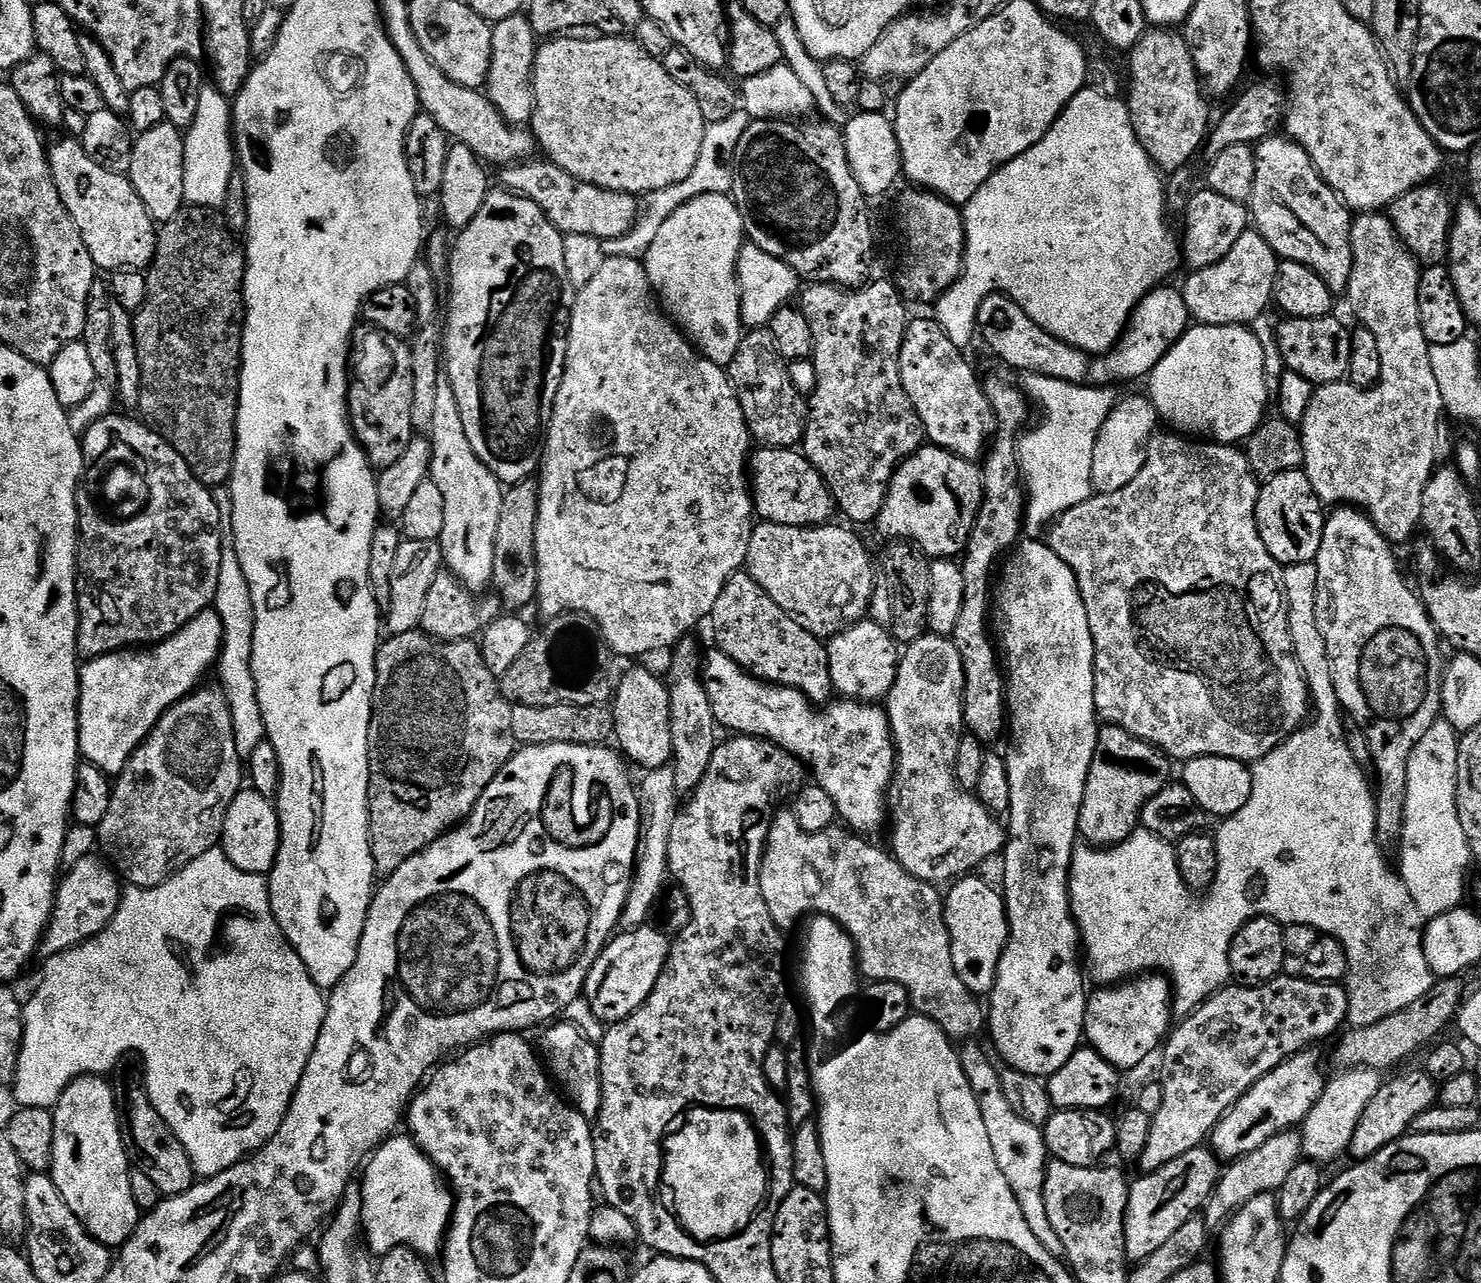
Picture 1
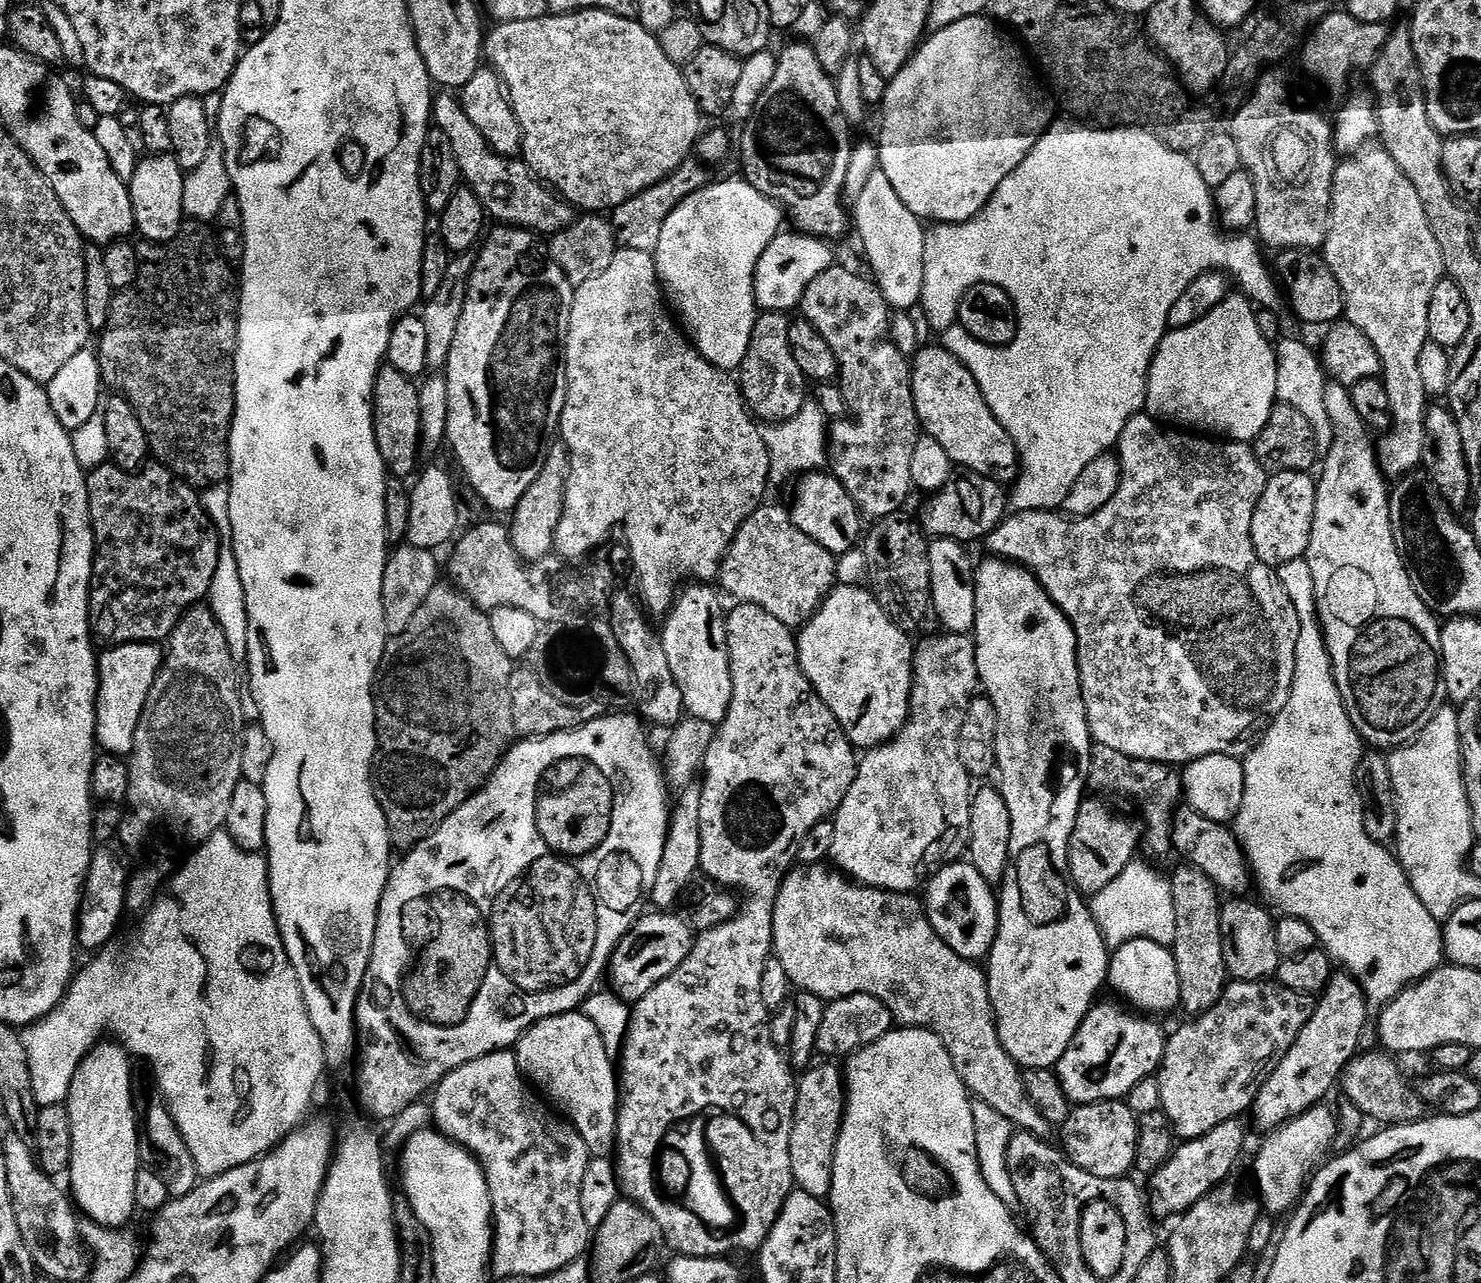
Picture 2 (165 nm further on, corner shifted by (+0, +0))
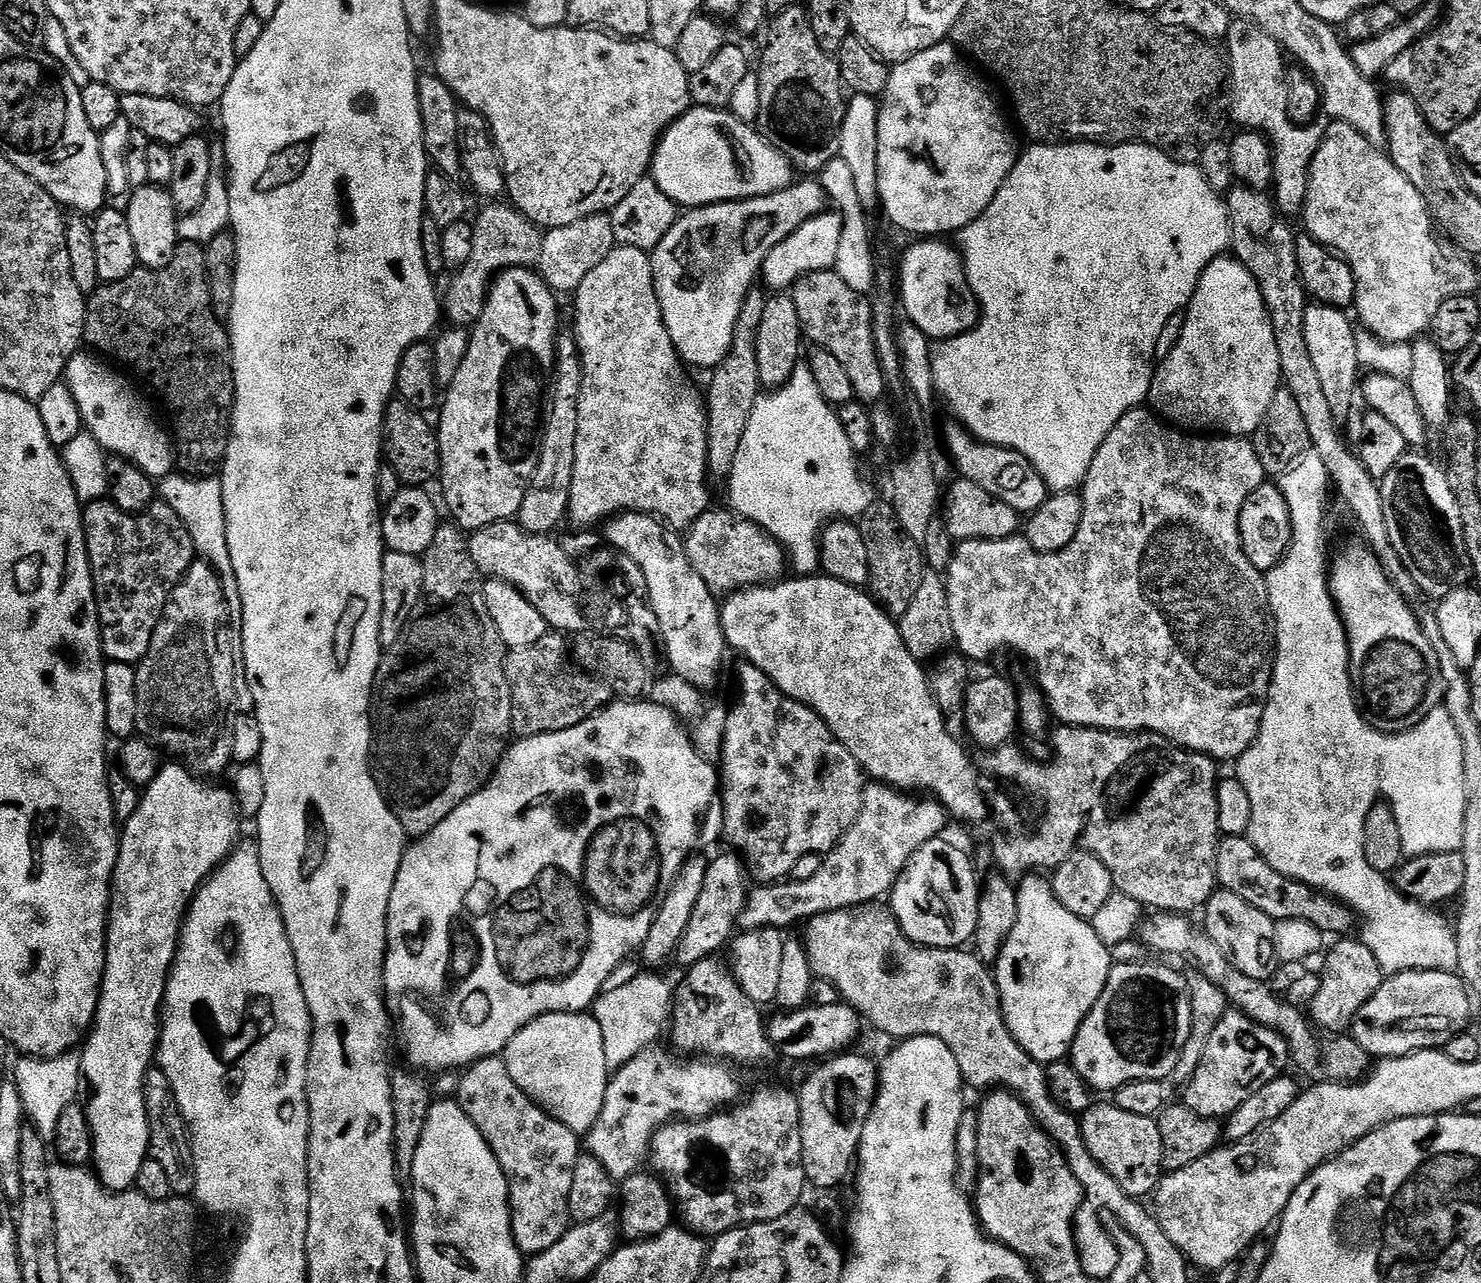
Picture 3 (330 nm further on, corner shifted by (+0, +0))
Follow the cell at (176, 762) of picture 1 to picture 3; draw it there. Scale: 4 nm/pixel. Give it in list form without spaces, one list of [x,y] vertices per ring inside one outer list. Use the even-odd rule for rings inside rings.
[[[194,562],[170,594],[166,610],[154,630],[146,658],[135,665],[136,731],[151,740],[161,753],[170,755],[191,768],[201,778],[220,778],[232,759],[232,703],[236,700],[238,644],[234,639],[234,622],[226,606],[222,578],[207,562]]]

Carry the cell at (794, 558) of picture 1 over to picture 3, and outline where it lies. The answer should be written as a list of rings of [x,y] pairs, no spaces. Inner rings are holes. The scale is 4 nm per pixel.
[[[731,510],[704,512],[687,529],[683,542],[694,570],[702,574],[706,586],[710,586],[717,594],[731,594],[745,588],[771,584],[779,581],[786,572],[783,546],[766,530],[754,522],[743,520]]]

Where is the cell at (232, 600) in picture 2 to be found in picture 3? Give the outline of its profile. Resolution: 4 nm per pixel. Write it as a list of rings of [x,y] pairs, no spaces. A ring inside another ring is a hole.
[[[169,474],[159,481],[158,496],[163,503],[170,506],[170,510],[174,510],[174,514],[184,519],[184,525],[188,527],[188,533],[197,553],[211,564],[222,578],[222,590],[226,594],[226,606],[230,610],[230,618],[233,622],[243,620],[238,582],[234,574],[234,566],[230,562],[230,550],[226,538],[226,510],[219,479],[215,475],[195,477]]]

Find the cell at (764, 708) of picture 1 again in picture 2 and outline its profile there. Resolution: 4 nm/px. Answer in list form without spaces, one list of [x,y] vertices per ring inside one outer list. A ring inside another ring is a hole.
[[[704,582],[685,587],[677,595],[671,612],[663,621],[664,628],[662,627],[666,659],[670,662],[674,682],[678,682],[678,690],[682,690],[684,711],[704,726],[719,726],[726,718],[732,701],[726,608],[720,605],[720,600],[716,597],[717,589],[713,588]]]

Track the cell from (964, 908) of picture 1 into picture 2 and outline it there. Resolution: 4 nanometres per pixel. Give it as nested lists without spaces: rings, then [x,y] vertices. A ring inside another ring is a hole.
[[[948,862],[932,876],[928,884],[928,893],[923,893],[924,911],[930,918],[930,926],[964,960],[980,962],[992,950],[996,940],[996,931],[1000,925],[998,896],[990,885],[978,874],[970,862]]]

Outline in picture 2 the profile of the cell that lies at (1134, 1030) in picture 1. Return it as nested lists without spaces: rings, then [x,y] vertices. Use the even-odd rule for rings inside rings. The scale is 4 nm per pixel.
[[[1149,940],[1126,942],[1111,953],[1108,961],[1107,987],[1117,992],[1121,1001],[1127,1002],[1137,1013],[1160,1014],[1180,1008],[1178,962],[1171,947]]]

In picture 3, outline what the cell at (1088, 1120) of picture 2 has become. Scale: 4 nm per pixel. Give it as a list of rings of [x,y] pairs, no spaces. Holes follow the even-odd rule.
[[[1114,1102],[1108,1104],[1093,1103],[1079,1117],[1082,1138],[1086,1138],[1086,1147],[1090,1154],[1122,1186],[1127,1196],[1133,1198],[1151,1197],[1160,1184],[1161,1176],[1165,1175],[1164,1159],[1162,1158],[1162,1136],[1159,1123],[1153,1117],[1132,1114],[1122,1110]]]

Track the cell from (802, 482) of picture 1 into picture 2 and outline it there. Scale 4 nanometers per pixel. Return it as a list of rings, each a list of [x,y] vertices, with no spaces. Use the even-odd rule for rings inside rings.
[[[827,471],[809,472],[799,477],[795,485],[796,497],[790,503],[792,521],[802,534],[811,540],[816,540],[818,546],[830,550],[833,556],[843,558],[852,547],[859,545],[862,540],[862,517],[854,506],[854,498],[846,494],[846,486],[838,482],[838,478]],[[800,484],[800,485],[799,485]]]

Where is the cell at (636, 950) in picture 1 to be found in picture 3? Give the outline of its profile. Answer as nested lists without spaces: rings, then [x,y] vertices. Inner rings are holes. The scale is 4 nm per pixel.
[[[727,855],[720,856],[717,860],[713,859],[708,865],[706,882],[702,882],[702,898],[698,898],[698,902],[694,905],[694,914],[690,914],[690,923],[686,926],[686,934],[682,934],[682,942],[678,942],[678,946],[676,947],[674,960],[675,963],[681,964],[681,969],[690,969],[698,962],[715,957],[719,953],[716,951],[724,943],[725,947],[733,939],[734,933],[737,931],[744,899],[747,898],[750,888],[749,885],[744,885],[744,880],[746,881],[744,861],[740,859],[739,855]]]

